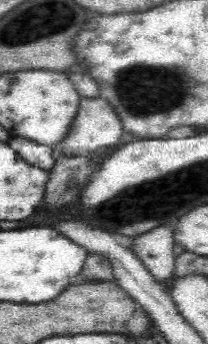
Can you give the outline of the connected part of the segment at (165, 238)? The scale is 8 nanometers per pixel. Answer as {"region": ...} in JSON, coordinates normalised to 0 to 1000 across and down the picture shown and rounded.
{"region":[[[750,657],[692,680],[644,686],[635,698],[635,738],[712,779],[750,820],[837,802],[846,744],[827,738],[837,721],[837,657]]]}

